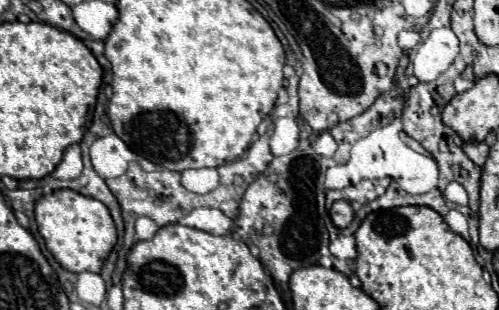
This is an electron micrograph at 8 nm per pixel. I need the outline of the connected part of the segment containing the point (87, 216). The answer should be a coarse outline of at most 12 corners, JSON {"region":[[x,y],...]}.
{"region":[[72,189],[36,201],[46,249],[98,273],[118,239],[108,207]]}

